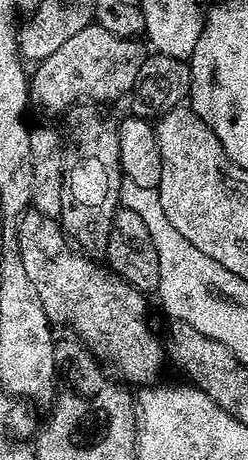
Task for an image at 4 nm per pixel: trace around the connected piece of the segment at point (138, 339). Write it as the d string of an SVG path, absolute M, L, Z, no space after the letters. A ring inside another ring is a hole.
M37 211L23 213L18 218L18 242L24 272L32 278L32 283L40 295L40 303L44 307L44 315L51 326L67 325L74 332L71 334L99 361L107 366L114 365L113 372L131 386L149 387L161 378L158 376L162 373L162 364L165 366L168 358L163 338L159 334L157 337L150 326L150 313L146 310L147 294L132 287L123 277L115 275L113 269L105 264L97 265L93 256L75 248L63 233L61 224L53 217L46 217Z

